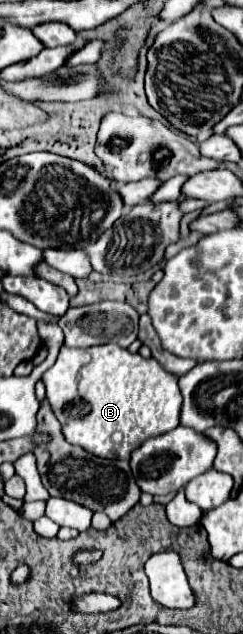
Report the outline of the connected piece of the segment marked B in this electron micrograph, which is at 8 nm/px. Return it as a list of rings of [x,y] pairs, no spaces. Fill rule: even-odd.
[[[108,343],[88,349],[72,349],[64,345],[56,363],[42,375],[42,381],[46,385],[46,397],[62,425],[66,441],[80,445],[96,457],[128,459],[130,453],[148,437],[156,437],[180,425],[182,395],[178,389],[178,375],[162,369],[162,365],[154,357],[144,359],[142,355],[130,353],[120,345]],[[114,435],[118,435],[120,439],[116,441]]]

